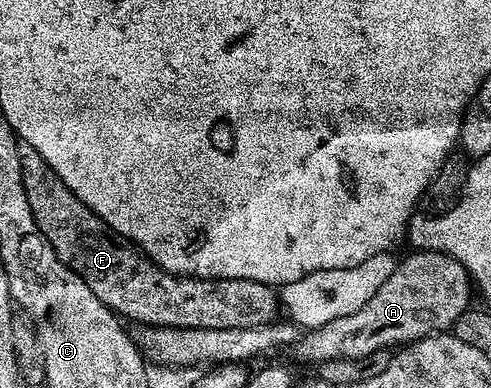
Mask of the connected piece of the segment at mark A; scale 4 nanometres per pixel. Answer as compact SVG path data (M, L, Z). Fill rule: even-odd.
M413 250L409 254L405 261L402 259L398 263L391 278L387 278L387 282L379 286L379 291L367 302L367 306L363 306L363 310L334 315L337 316L334 320L311 329L306 336L304 333L295 345L298 358L306 360L313 366L320 366L323 362L335 358L354 360L380 348L393 350L414 340L421 340L425 336L448 333L454 322L471 307L469 295L474 294L475 288L471 283L469 272L456 258L446 253Z

